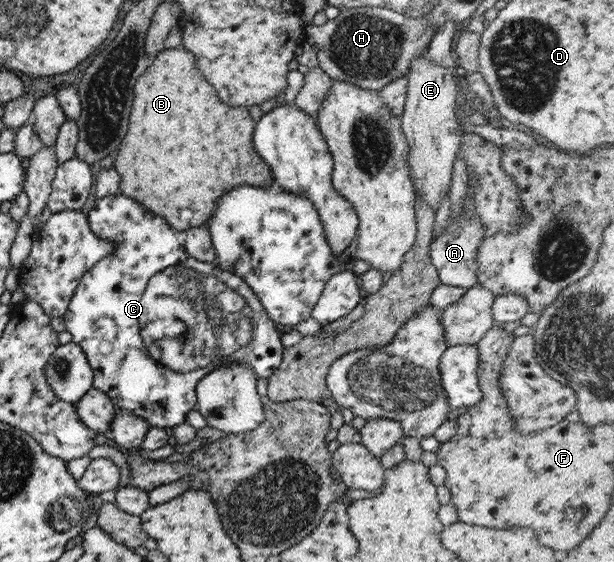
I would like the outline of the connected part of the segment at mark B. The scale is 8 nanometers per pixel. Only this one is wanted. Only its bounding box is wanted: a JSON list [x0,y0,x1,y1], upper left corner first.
[113,46,273,235]

